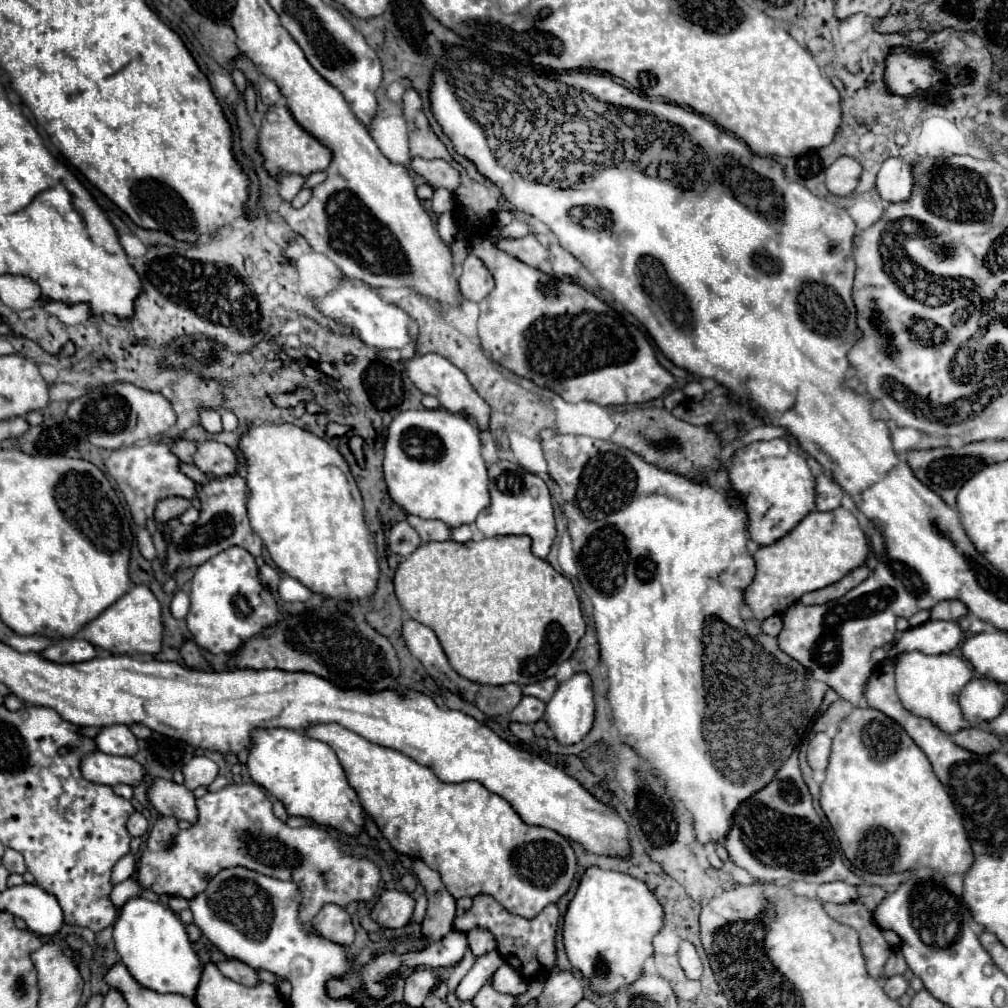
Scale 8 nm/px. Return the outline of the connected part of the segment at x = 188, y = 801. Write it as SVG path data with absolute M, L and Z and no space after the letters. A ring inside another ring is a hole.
M155 779L149 789L149 801L161 815L185 819L191 825L197 823L197 801L193 791L189 791L185 785L177 785L175 781L167 779Z

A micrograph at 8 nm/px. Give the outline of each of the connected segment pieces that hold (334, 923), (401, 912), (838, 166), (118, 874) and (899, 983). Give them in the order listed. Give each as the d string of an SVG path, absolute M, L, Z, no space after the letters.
M325 905L317 913L317 917L311 921L311 929L313 929L313 933L319 933L321 937L335 941L337 945L349 947L355 939L351 917L339 905Z
M385 889L375 907L371 909L371 919L387 929L399 929L407 925L411 913L413 913L415 901L409 893L397 891L397 889Z
M839 157L825 175L825 185L833 195L847 197L861 179L861 165L853 157Z
M128 853L125 857L121 858L114 866L111 882L113 885L119 884L125 879L128 879L135 868L135 859L130 859L131 853Z
M895 975L895 977L889 977L885 983L883 983L883 989L885 989L885 993L891 997L891 999L899 999L903 993L905 993L905 989L907 989L907 979L903 977L903 975Z

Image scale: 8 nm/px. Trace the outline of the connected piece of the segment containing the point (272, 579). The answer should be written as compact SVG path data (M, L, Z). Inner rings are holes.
M263 565L261 569L259 569L259 577L261 577L261 581L263 581L263 585L267 585L267 587L271 587L271 589L275 589L277 585L279 585L279 573L273 569L273 567L269 567L269 565Z

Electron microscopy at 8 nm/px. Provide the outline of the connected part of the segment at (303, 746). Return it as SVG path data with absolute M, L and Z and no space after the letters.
M257 729L253 731L253 745L247 759L253 781L277 797L289 815L307 817L317 825L335 827L345 835L365 831L365 811L359 805L355 789L347 783L335 751L327 743L303 737L303 731Z

